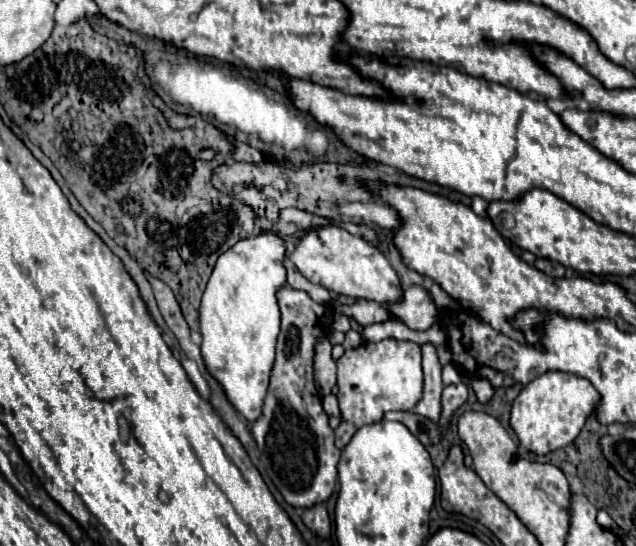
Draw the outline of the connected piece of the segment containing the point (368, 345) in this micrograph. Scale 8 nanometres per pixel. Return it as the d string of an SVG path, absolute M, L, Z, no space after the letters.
M382 340L382 342L364 342L354 350L346 350L344 356L336 362L338 366L338 404L340 404L340 416L342 422L334 430L336 434L336 448L344 448L348 440L356 434L358 428L366 424L380 422L386 410L412 410L420 396L422 396L422 356L420 346L414 342L400 342L400 340Z

